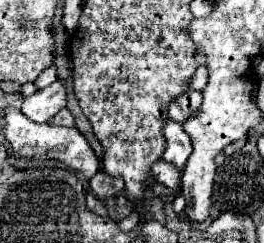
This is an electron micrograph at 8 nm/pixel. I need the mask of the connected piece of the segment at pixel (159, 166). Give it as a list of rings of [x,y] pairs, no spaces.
[[[157,162],[153,166],[153,178],[173,190],[179,190],[179,184],[181,184],[181,174],[179,170],[173,166],[173,164],[167,164],[167,162]]]

